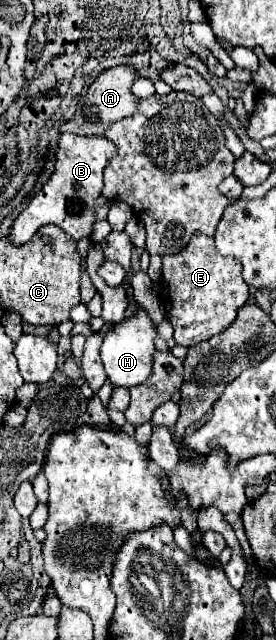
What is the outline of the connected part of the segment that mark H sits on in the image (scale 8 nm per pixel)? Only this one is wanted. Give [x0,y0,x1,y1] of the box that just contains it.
[101,307,157,389]

